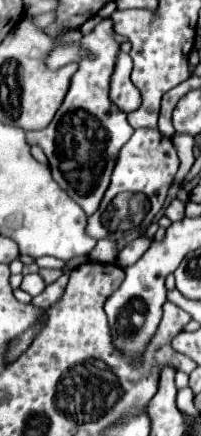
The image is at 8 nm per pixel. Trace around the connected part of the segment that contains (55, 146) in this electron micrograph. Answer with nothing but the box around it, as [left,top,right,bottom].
[27,19,133,215]

